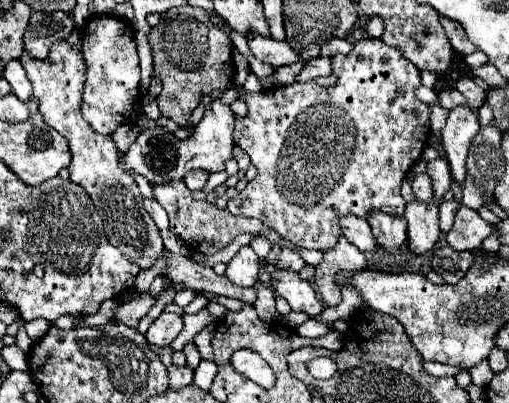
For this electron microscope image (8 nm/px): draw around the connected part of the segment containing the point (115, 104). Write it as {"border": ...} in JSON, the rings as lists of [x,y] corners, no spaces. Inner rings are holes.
{"border":[[[96,16],[88,22],[82,37],[86,80],[82,90],[82,115],[96,132],[112,134],[130,118],[134,102],[140,100],[140,66],[134,46],[134,30],[126,20]]]}

